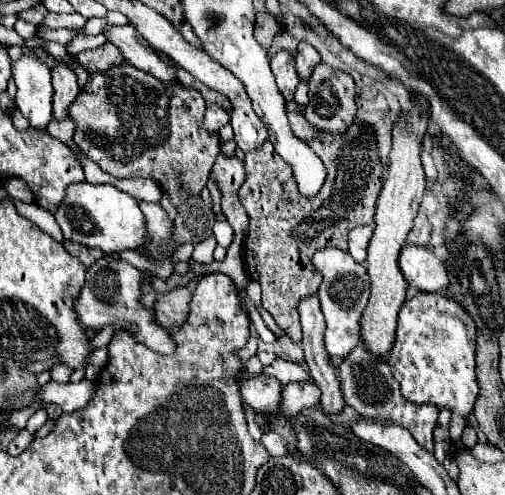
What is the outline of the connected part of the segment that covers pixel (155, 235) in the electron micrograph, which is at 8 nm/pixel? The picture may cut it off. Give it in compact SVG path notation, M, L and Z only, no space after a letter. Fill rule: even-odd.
M141 200L139 208L143 210L145 224L147 224L147 242L143 242L141 246L145 250L145 256L155 264L171 262L177 250L173 240L175 224L169 220L161 204L149 204Z

